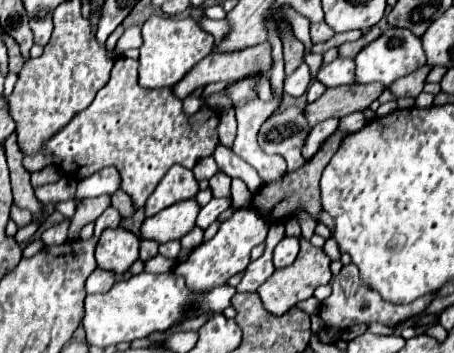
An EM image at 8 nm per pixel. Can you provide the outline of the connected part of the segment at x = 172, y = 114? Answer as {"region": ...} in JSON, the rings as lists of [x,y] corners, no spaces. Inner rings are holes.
{"region":[[[120,56],[114,64],[110,82],[96,94],[94,102],[54,134],[38,154],[28,156],[22,152],[22,164],[30,174],[46,166],[58,166],[74,180],[84,180],[100,168],[114,166],[122,180],[120,190],[132,198],[134,210],[138,210],[170,166],[180,164],[192,170],[202,158],[214,154],[220,144],[218,122],[218,112],[212,108],[202,108],[186,116],[182,112],[182,100],[174,96],[172,88],[142,88],[138,84],[138,60]]]}

